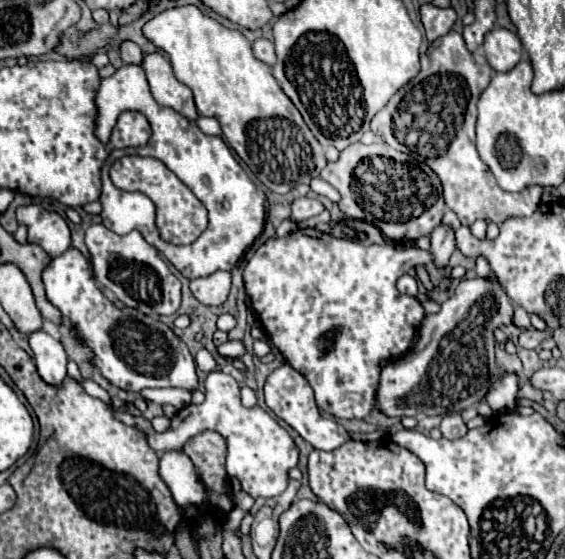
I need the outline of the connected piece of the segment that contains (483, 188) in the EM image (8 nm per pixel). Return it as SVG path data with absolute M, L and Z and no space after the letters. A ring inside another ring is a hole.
M450 31L430 45L428 53L422 57L422 71L406 87L402 87L372 119L372 129L390 145L394 143L392 139L396 139L414 151L414 139L428 141L416 143L416 149L440 177L444 187L444 201L458 215L462 225L476 219L502 223L510 217L528 217L534 213L534 209L538 209L540 195L544 191L540 185L530 185L522 193L502 191L492 171L476 151L476 103L482 89L486 89L490 83L490 77L492 67L488 65L486 57L470 53L462 35ZM442 141L446 143L444 151L440 149Z

